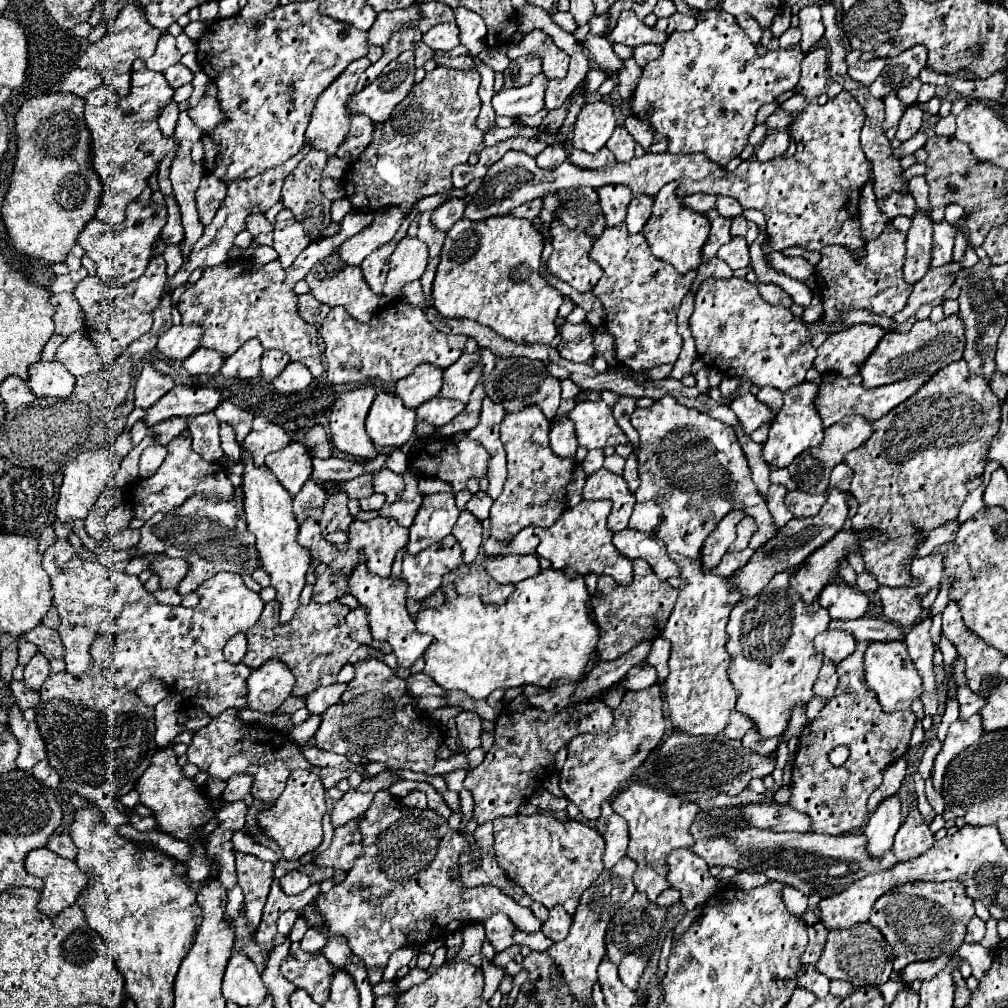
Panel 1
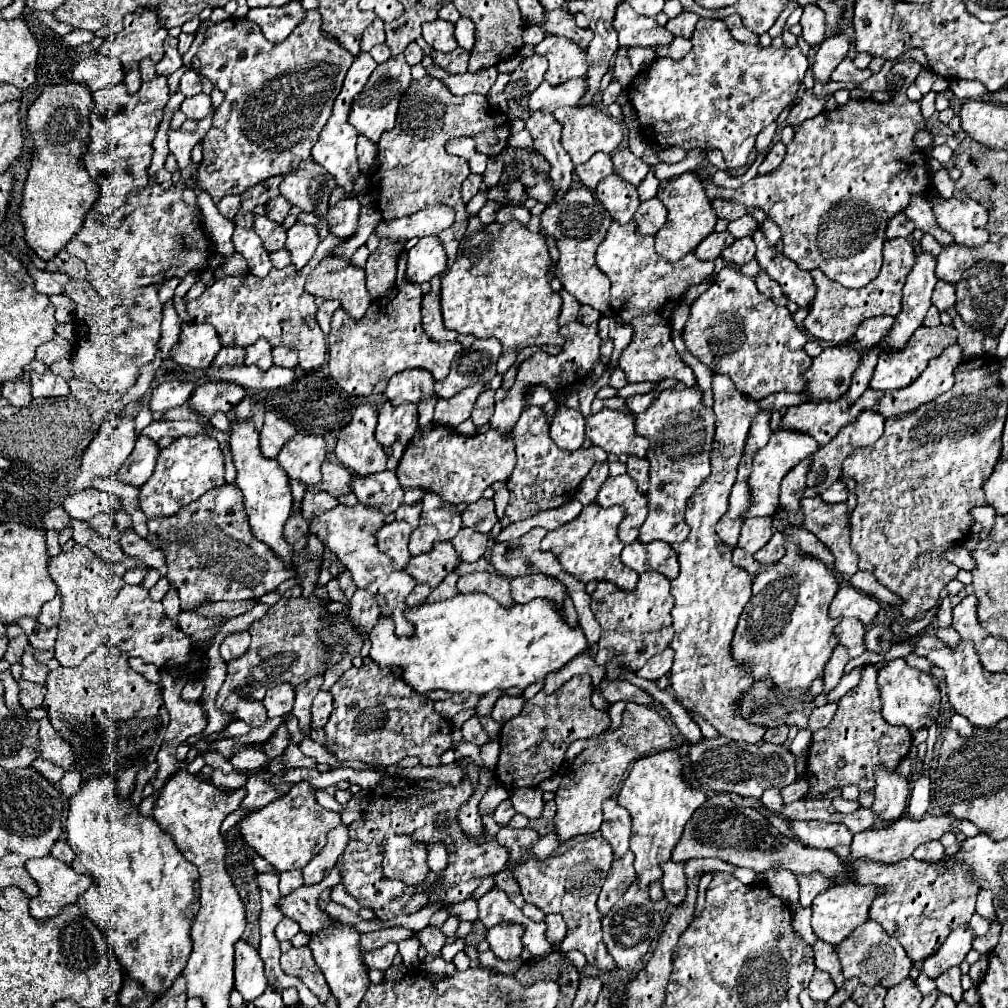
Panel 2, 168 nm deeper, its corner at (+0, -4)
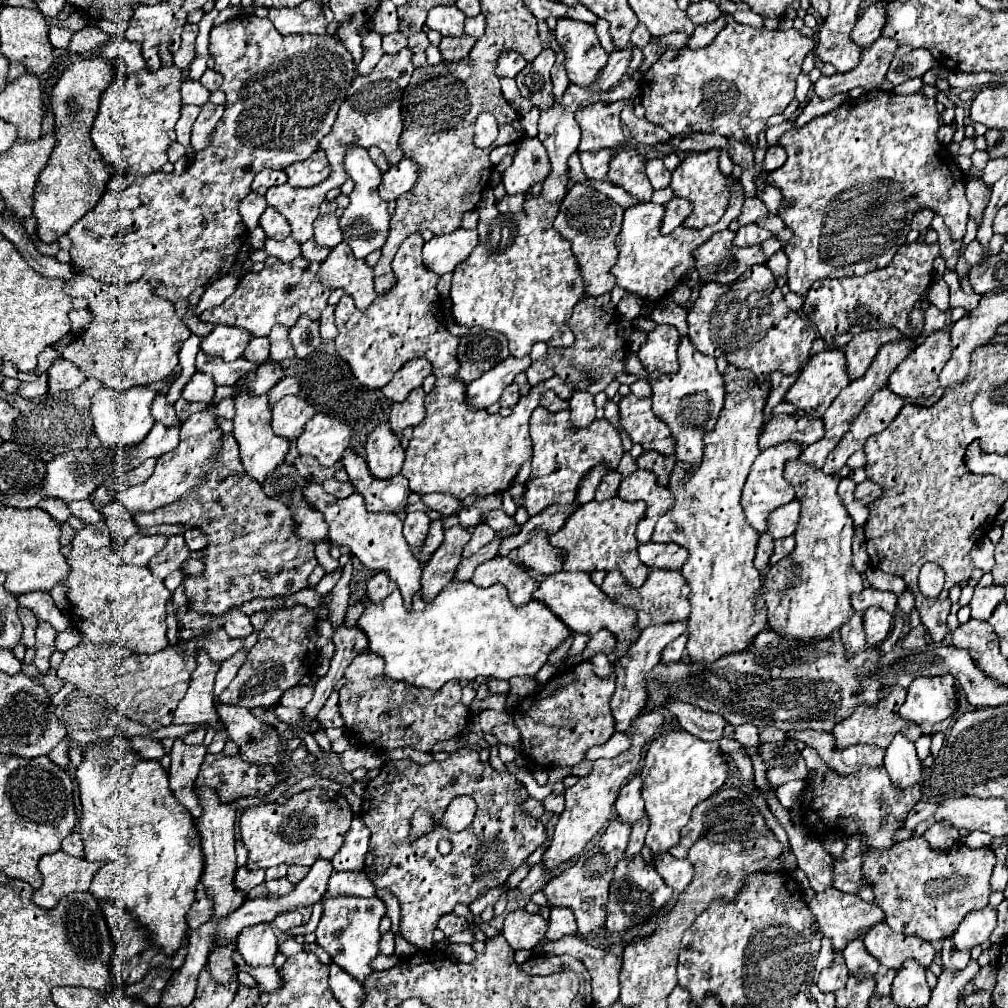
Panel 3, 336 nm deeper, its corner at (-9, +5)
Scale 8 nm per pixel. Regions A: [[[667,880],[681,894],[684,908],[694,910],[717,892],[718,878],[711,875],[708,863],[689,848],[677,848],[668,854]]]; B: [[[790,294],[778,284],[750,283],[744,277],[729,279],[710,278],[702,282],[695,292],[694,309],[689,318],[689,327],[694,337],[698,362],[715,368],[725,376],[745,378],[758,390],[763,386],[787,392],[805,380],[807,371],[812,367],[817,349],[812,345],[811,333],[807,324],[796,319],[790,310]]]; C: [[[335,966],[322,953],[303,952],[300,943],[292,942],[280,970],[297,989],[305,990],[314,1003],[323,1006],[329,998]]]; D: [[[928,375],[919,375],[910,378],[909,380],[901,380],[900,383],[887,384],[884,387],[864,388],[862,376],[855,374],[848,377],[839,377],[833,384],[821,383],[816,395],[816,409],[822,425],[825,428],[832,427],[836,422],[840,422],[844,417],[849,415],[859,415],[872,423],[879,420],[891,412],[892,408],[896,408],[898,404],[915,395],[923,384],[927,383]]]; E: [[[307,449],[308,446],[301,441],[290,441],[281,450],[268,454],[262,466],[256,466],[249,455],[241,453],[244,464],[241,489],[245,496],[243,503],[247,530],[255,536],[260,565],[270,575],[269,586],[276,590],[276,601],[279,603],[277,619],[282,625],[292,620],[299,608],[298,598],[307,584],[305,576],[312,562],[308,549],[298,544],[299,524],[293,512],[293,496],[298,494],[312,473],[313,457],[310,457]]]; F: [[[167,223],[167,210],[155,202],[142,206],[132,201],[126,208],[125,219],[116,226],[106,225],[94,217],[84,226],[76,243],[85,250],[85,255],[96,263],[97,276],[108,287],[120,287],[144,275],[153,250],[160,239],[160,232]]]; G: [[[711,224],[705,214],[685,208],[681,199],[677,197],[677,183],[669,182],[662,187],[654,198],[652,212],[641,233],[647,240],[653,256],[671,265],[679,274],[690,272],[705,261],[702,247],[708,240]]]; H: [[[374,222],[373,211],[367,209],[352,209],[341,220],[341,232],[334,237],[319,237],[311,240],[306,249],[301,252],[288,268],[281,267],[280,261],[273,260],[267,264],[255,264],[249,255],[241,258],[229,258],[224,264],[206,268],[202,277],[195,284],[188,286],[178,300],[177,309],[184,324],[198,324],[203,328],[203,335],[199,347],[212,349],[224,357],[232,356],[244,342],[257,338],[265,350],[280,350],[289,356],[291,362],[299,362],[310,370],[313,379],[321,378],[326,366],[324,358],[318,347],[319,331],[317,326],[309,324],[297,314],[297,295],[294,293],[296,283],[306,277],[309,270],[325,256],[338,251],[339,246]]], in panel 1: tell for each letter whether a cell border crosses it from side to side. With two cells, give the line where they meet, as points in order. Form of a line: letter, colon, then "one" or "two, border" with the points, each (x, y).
A: one
B: two, border (757, 283), (759, 293), (767, 301), (789, 309)
C: one
D: one
E: two, border (265, 464), (267, 469), (292, 496)
F: one
G: one
H: one

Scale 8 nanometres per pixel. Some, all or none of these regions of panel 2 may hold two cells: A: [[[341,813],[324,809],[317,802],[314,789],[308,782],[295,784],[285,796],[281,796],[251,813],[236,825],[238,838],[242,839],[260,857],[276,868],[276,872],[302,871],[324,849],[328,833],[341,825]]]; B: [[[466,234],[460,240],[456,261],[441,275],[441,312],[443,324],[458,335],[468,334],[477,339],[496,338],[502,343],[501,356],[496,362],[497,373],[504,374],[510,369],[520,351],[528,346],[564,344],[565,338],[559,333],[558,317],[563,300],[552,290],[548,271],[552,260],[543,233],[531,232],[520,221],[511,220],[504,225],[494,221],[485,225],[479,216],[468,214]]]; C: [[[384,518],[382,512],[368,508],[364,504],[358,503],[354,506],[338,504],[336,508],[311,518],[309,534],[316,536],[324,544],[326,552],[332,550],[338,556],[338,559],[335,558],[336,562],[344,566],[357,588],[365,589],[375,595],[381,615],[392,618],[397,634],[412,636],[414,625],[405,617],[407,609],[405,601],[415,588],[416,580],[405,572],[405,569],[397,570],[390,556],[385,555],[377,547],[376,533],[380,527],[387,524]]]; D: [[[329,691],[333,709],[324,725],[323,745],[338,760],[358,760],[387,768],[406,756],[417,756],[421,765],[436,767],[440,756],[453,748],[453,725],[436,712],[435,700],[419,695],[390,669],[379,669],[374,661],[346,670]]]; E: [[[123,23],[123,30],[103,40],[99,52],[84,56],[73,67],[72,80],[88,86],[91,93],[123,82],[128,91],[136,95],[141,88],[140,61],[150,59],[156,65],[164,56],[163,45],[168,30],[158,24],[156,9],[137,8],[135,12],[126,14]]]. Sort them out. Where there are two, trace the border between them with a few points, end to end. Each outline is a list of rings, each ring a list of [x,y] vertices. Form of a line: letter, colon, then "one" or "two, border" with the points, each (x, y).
A: one
B: one
C: one
D: one
E: two, border (99, 52), (115, 56), (120, 61), (124, 70), (123, 81)

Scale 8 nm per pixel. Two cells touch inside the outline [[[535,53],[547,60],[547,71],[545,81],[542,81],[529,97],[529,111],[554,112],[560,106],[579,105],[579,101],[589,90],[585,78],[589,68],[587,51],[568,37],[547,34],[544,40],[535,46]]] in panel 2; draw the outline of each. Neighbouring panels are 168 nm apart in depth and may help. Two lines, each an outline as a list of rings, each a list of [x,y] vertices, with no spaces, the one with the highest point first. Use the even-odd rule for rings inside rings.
[[[547,34],[535,46],[535,53],[547,60],[545,82],[551,86],[587,75],[587,51],[568,37]]]
[[[585,77],[574,78],[556,86],[542,81],[529,97],[529,111],[554,112],[560,106],[579,105],[579,101],[588,90],[588,81]]]

